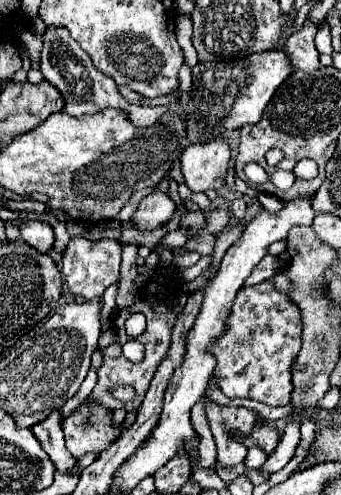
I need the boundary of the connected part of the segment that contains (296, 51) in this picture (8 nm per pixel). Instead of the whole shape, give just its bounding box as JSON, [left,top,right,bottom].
[284,20,320,72]

